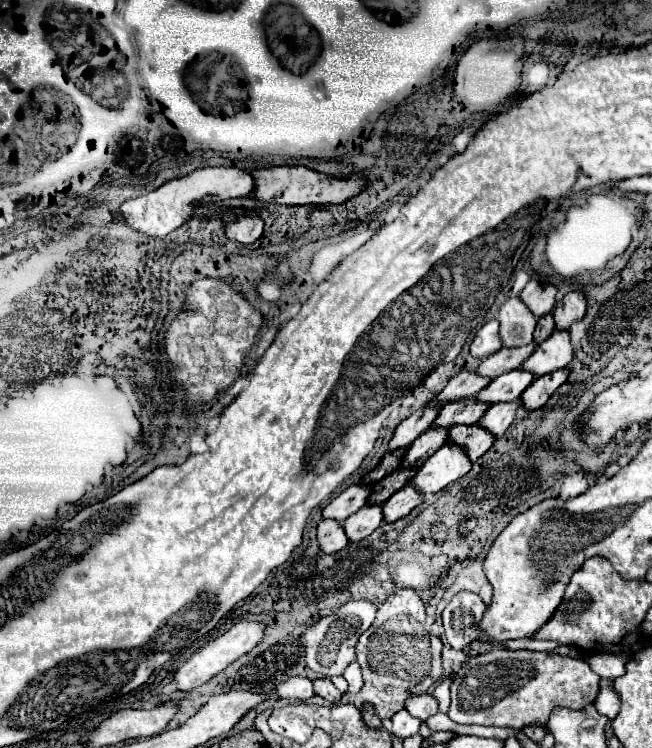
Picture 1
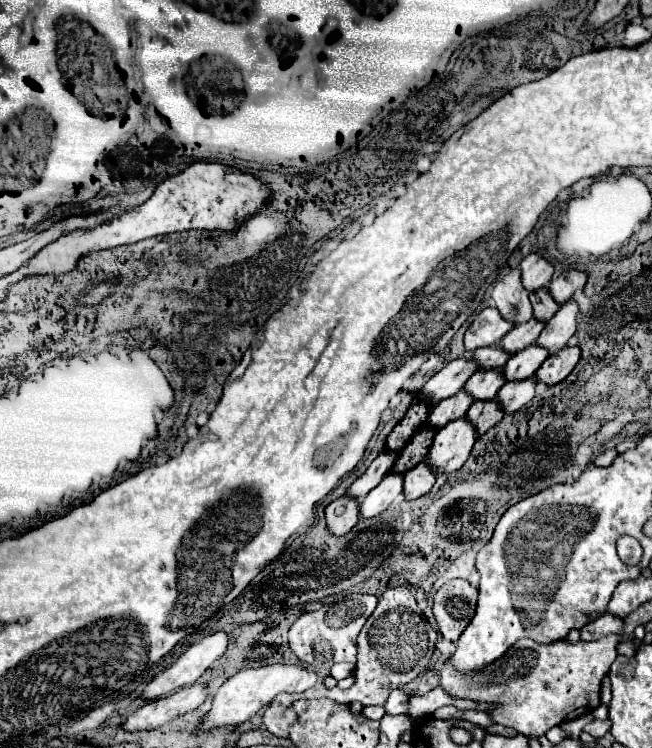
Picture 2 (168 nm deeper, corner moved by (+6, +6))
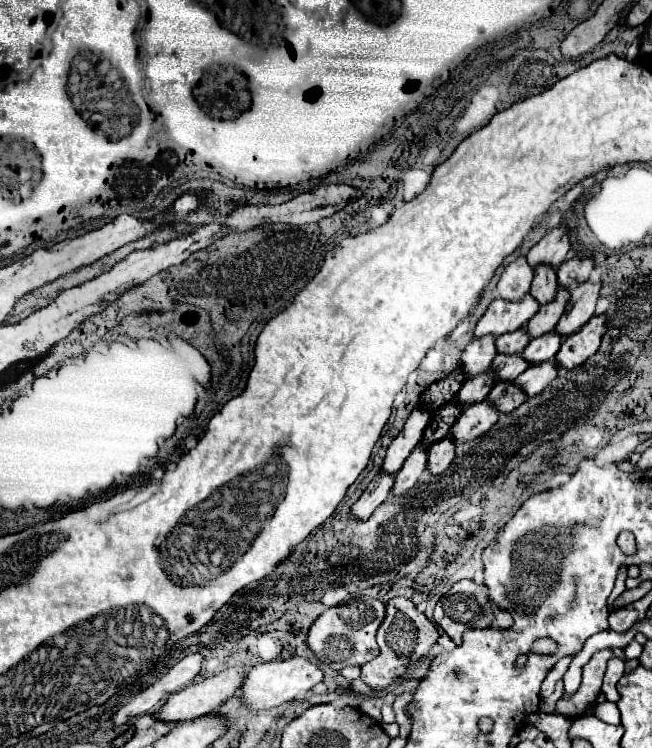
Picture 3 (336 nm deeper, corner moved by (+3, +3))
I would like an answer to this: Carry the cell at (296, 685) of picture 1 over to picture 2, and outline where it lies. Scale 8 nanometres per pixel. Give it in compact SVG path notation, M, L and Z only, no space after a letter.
M264 665L256 669L242 669L218 689L212 703L212 711L202 719L202 723L198 725L198 731L224 727L224 725L240 725L252 719L262 707L270 705L270 701L278 693L302 693L308 687L312 687L316 681L318 681L316 671L302 665Z

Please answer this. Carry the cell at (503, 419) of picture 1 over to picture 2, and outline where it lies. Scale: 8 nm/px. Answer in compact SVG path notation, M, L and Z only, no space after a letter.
M528 377L522 381L508 381L496 395L498 401L506 405L506 413L514 413L516 409L520 409L520 403L524 403L524 399L534 399L536 383L538 383L536 377Z

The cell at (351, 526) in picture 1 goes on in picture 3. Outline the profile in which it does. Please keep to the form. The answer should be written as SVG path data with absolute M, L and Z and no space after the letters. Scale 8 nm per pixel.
M419 444L419 446L409 454L409 458L407 458L405 464L403 464L403 468L395 474L395 484L393 484L393 488L391 488L391 494L393 494L393 496L402 496L409 488L413 488L415 482L419 480L419 476L423 474L425 464L427 464L427 448Z

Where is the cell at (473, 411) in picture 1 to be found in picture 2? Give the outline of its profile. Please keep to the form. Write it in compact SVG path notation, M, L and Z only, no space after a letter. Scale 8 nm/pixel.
M478 369L470 381L466 381L464 391L470 393L474 399L482 397L496 397L498 389L506 383L502 369Z

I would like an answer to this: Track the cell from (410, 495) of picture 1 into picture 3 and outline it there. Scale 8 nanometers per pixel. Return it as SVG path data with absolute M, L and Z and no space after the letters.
M445 438L437 444L433 444L429 448L429 460L427 460L429 474L433 474L433 476L443 474L451 466L453 458L455 458L455 444L451 442L451 438Z

